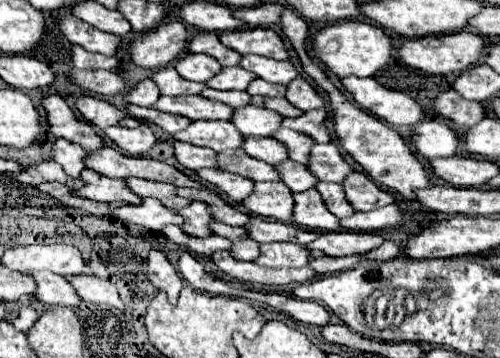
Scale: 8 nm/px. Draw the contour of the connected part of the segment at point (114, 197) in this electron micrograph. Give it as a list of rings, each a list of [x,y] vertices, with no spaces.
[[[85,170],[79,178],[85,182],[83,188],[75,190],[75,194],[81,198],[91,198],[97,202],[127,202],[127,204],[139,204],[141,202],[141,198],[137,194],[133,194],[123,184],[123,180],[105,178],[93,170]]]

